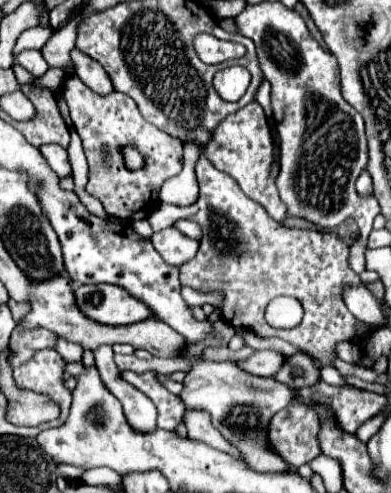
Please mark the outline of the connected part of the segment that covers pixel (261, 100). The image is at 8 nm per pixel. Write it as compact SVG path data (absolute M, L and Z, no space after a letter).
M263 80L261 82L261 86L259 86L259 90L257 90L257 94L255 94L255 102L265 110L265 114L267 114L267 118L271 118L271 104L269 104L269 84L267 84L267 80Z

